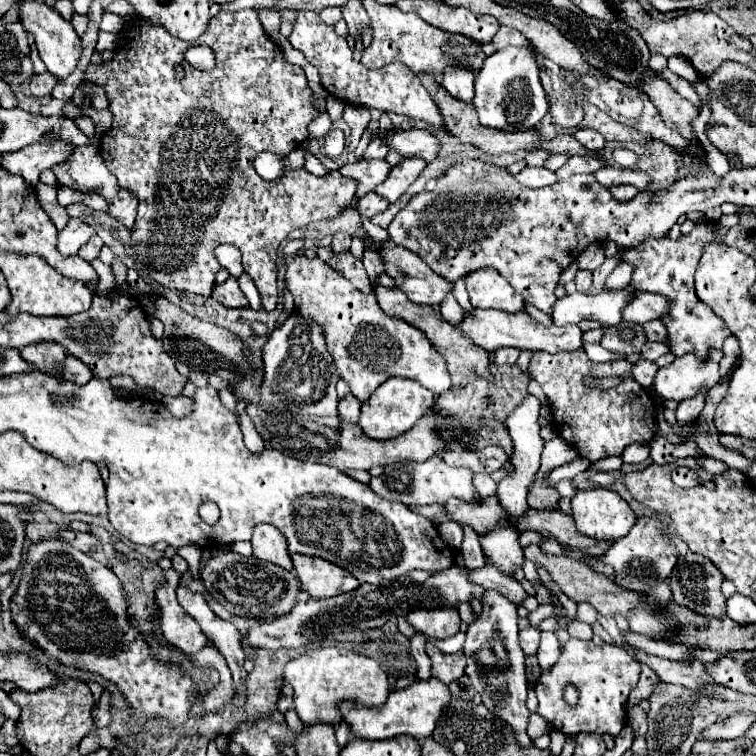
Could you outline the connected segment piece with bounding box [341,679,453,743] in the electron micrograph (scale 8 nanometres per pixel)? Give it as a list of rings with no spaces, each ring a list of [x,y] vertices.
[[[427,679],[427,681],[415,681],[405,689],[391,691],[385,705],[381,707],[357,707],[351,703],[343,703],[341,713],[343,713],[343,721],[351,725],[355,737],[391,739],[397,735],[411,735],[421,743],[433,733],[441,713],[449,707],[451,699],[453,695],[445,683],[441,683],[439,679]]]

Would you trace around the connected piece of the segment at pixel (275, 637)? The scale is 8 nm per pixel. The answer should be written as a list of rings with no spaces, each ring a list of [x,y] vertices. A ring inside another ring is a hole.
[[[453,565],[445,571],[435,571],[435,573],[411,571],[407,575],[401,575],[394,585],[390,582],[387,587],[363,583],[355,591],[341,595],[335,603],[333,603],[333,597],[329,597],[325,601],[321,601],[321,599],[299,601],[287,615],[283,615],[271,623],[251,627],[241,643],[251,649],[269,649],[269,651],[303,649],[307,645],[325,641],[333,633],[353,631],[353,629],[367,631],[367,629],[383,627],[389,619],[405,615],[413,609],[421,609],[421,607],[425,607],[425,609],[453,607],[455,609],[459,601],[469,603],[473,597],[481,601],[481,591],[485,591],[485,589],[481,589],[481,585],[473,585],[473,581],[469,581],[469,571],[471,569],[459,567],[459,565]]]

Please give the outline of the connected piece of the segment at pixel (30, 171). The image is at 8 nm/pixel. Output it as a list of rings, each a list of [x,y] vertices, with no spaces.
[[[37,141],[37,145],[29,145],[15,153],[3,153],[1,167],[9,173],[21,175],[29,185],[37,185],[39,173],[65,161],[69,153],[73,153],[69,145],[49,145],[47,141]]]

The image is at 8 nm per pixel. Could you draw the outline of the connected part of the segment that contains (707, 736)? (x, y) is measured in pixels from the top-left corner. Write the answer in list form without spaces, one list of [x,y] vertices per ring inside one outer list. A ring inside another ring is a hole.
[[[735,713],[735,715],[727,717],[723,723],[713,723],[707,729],[703,729],[699,739],[705,739],[705,741],[737,739],[737,737],[743,737],[743,733],[747,731],[747,727],[753,721],[755,721],[753,713]]]

